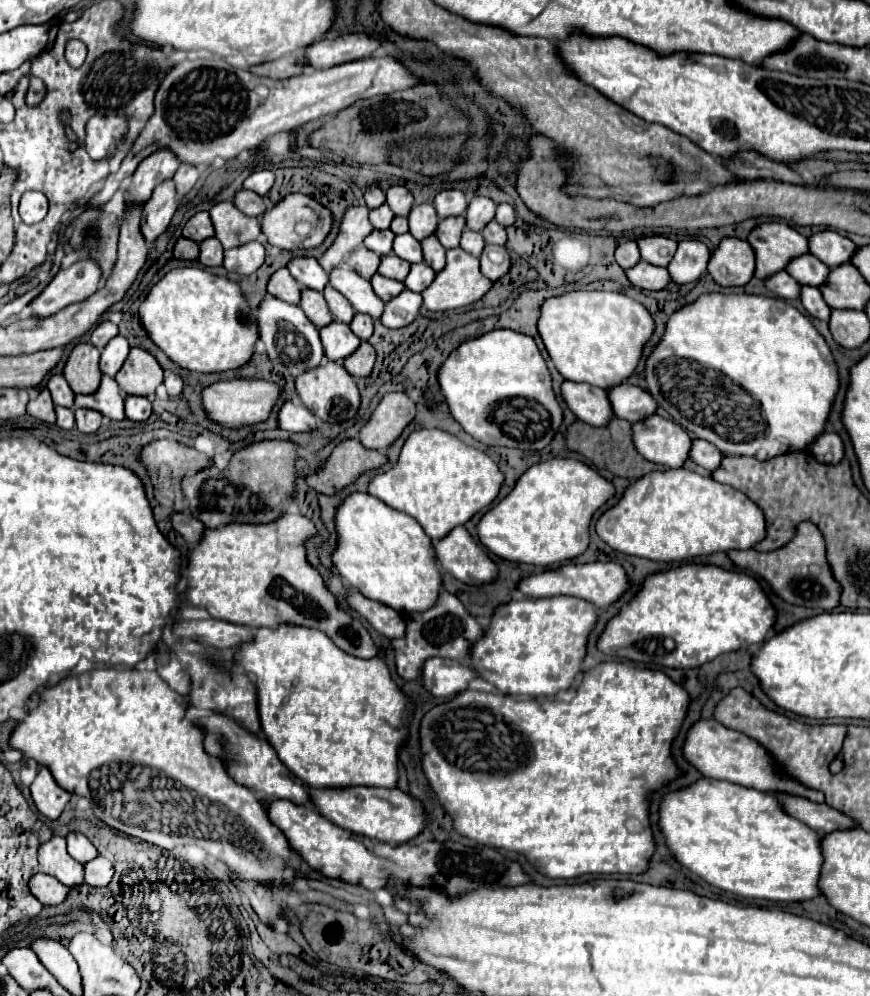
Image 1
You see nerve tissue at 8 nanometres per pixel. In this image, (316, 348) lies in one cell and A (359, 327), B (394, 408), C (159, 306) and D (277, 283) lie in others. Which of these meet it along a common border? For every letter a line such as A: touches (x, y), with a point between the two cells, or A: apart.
A: apart
B: apart
C: touches (257, 325)
D: touches (282, 299)

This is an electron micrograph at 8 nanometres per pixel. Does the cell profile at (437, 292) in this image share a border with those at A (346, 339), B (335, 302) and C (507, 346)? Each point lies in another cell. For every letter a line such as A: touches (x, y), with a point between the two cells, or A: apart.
A: apart
B: apart
C: apart

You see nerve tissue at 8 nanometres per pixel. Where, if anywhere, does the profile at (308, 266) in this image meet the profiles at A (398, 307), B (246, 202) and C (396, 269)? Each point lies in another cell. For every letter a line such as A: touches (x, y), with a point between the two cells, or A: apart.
A: apart
B: apart
C: apart

